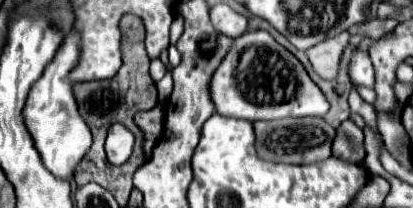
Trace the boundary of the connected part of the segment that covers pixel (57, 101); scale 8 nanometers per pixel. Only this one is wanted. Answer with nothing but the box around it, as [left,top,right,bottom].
[24,30,92,178]

